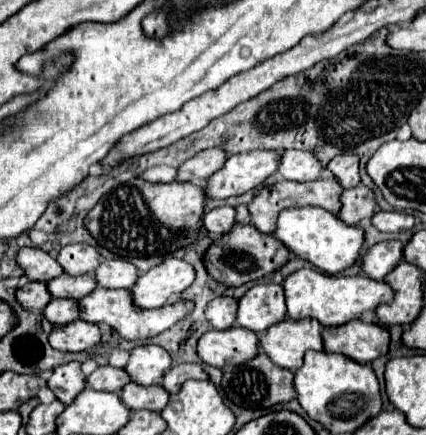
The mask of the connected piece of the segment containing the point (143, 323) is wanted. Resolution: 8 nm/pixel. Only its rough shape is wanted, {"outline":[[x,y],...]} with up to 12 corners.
{"outline":[[95,288],[79,316],[105,322],[125,340],[153,338],[195,308],[177,300],[157,310],[131,306],[129,290]]}

